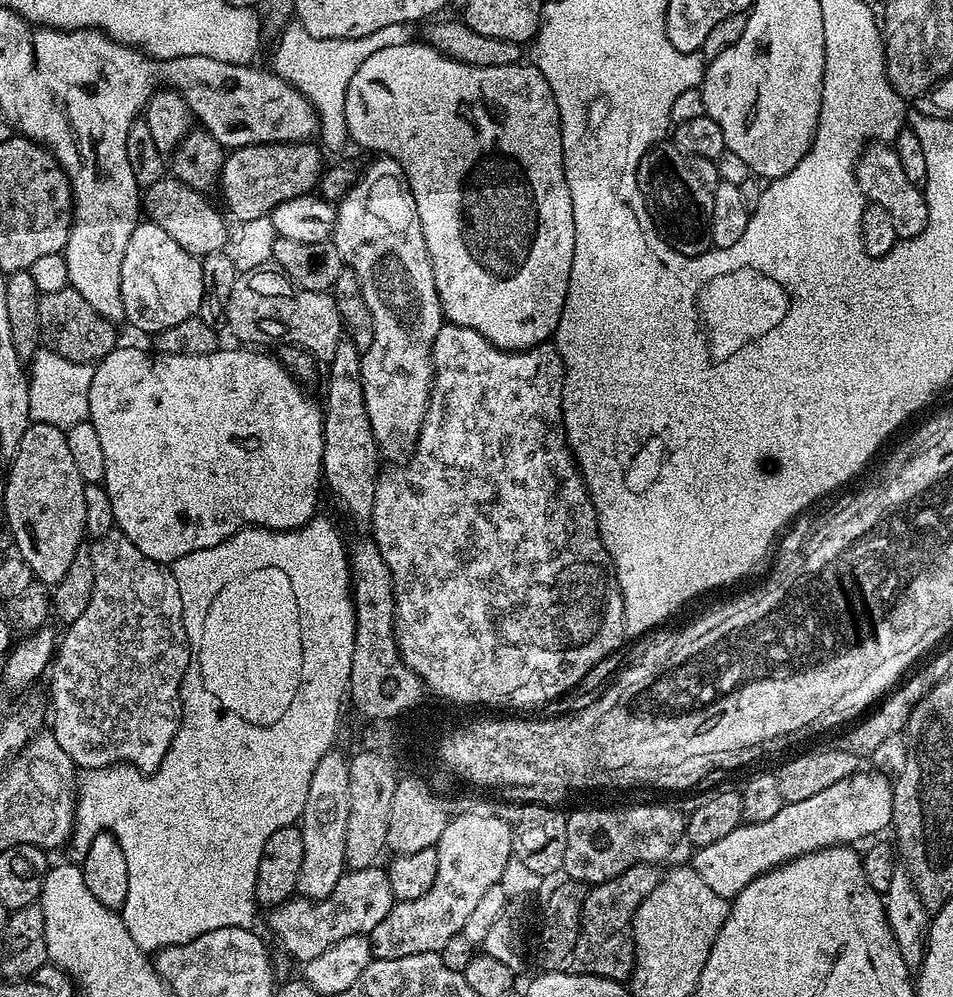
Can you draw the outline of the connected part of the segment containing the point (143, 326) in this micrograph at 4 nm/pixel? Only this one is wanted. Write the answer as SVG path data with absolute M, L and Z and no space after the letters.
M151 222L136 225L130 242L126 242L126 255L122 257L122 306L124 320L140 332L155 334L186 322L186 318L200 311L204 279L197 257L190 255L162 226Z

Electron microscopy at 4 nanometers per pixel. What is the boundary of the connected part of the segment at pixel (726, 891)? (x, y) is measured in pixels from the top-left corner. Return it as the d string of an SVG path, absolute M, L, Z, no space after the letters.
M857 770L853 776L834 782L827 790L802 802L785 806L767 822L741 823L721 841L697 849L691 867L705 879L706 886L720 897L730 900L754 878L802 854L819 848L852 846L855 840L876 836L893 827L892 790L894 784L880 772Z

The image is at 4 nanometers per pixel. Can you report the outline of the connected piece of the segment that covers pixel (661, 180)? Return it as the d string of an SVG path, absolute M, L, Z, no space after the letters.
M671 142L655 144L640 160L638 190L654 209L654 219L662 229L664 241L678 254L700 256L712 247L708 223L714 214L714 190L721 182L713 161L678 150Z

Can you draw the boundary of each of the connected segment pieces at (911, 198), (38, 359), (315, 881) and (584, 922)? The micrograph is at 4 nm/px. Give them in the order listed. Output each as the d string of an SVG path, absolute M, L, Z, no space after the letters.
M869 143L856 162L856 177L865 197L871 203L884 207L890 218L894 218L894 230L899 239L908 240L924 229L928 221L928 203L921 185L906 178L906 170L902 170L902 161L898 159L895 147L891 143Z
M41 347L31 357L28 377L30 414L33 421L67 430L70 426L89 419L92 370L93 365L70 362L70 358L62 358L62 354Z
M339 750L328 752L314 766L314 774L310 778L310 790L306 794L304 813L298 821L302 834L302 870L298 870L298 886L296 892L305 900L321 900L338 886L338 878L342 878L346 871L344 858L346 854L346 817L350 815L350 770L348 760Z
M635 864L622 874L606 882L589 887L580 915L578 942L572 951L571 963L575 971L586 976L607 980L627 981L636 965L636 951L632 945L632 919L638 906L658 886L662 872L656 864Z

